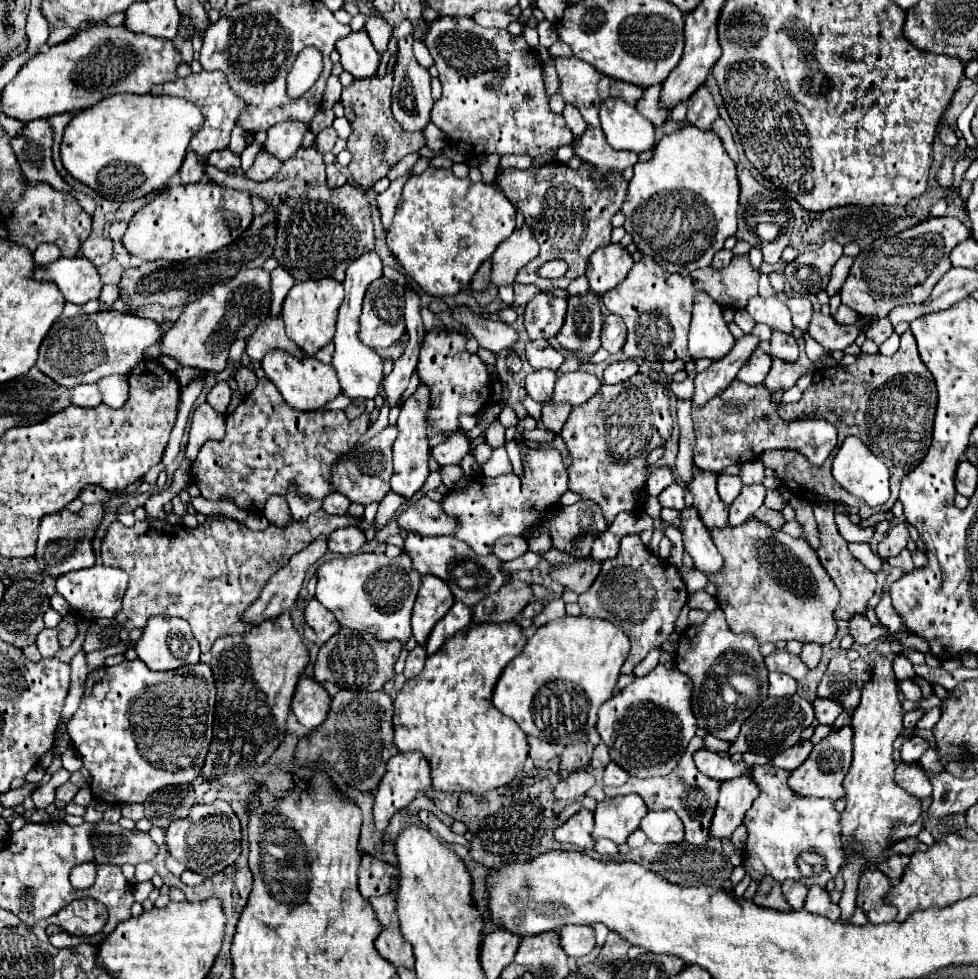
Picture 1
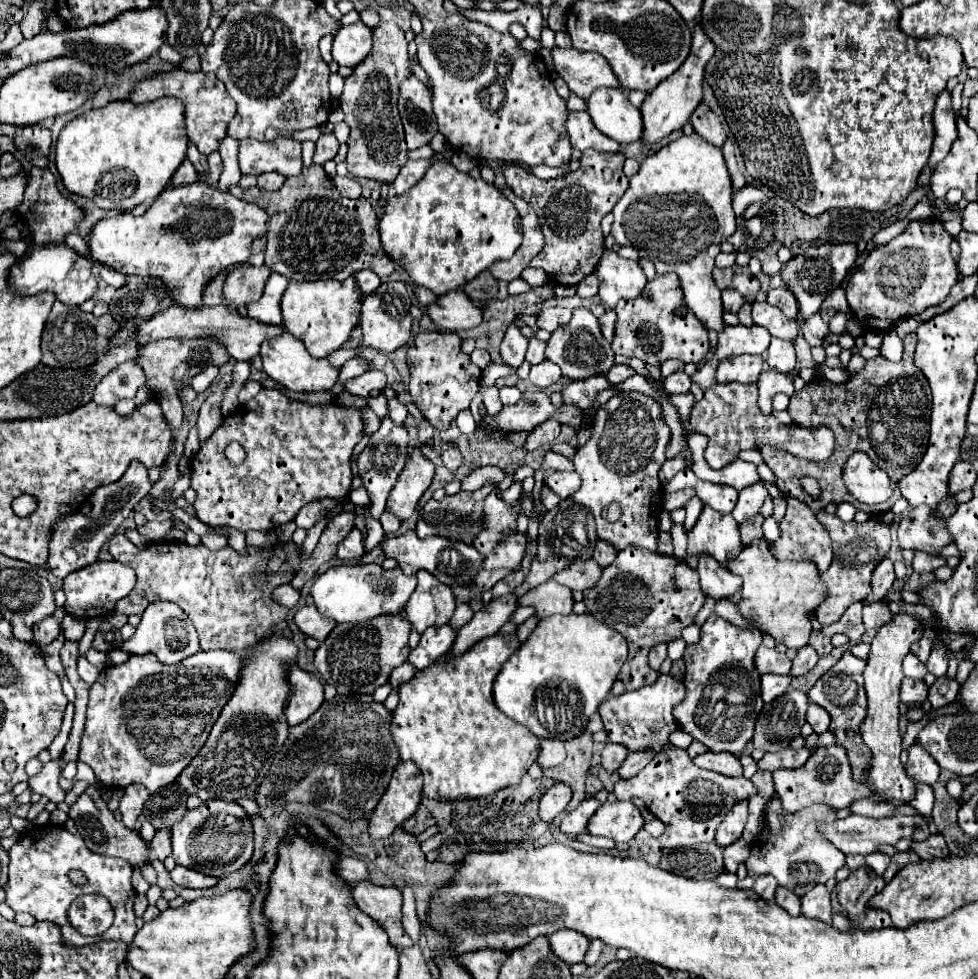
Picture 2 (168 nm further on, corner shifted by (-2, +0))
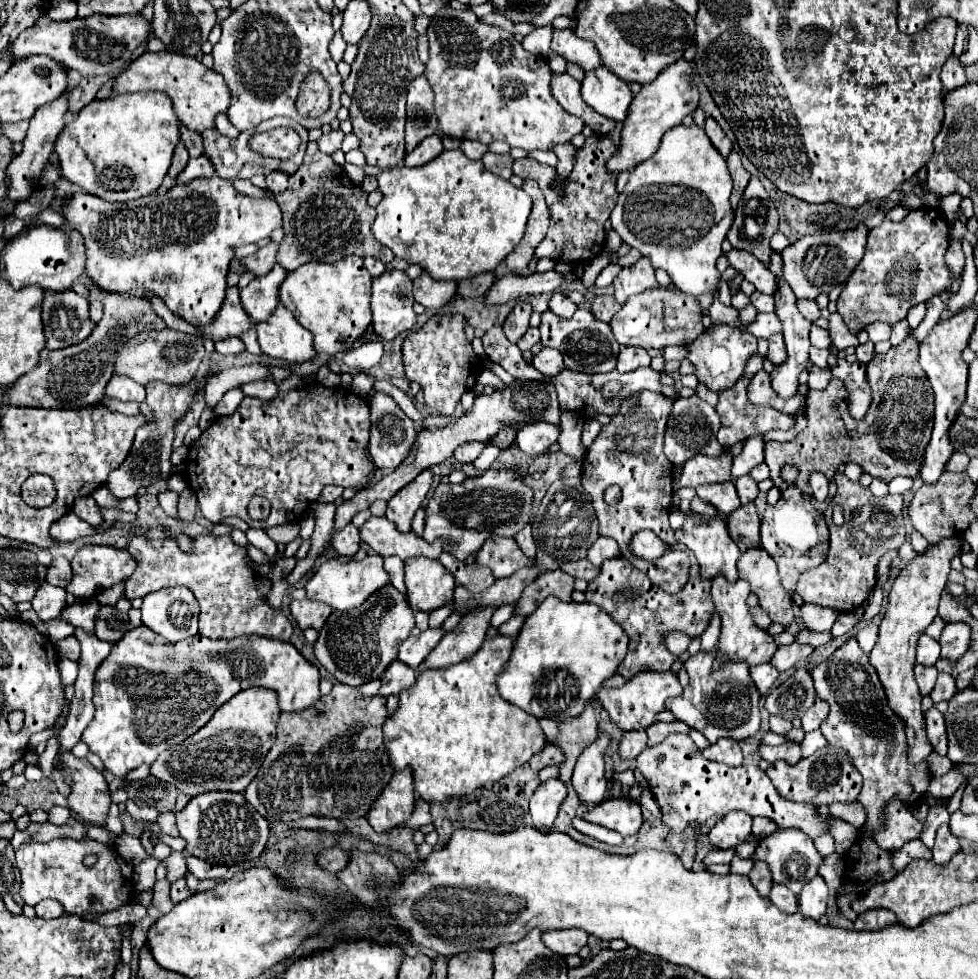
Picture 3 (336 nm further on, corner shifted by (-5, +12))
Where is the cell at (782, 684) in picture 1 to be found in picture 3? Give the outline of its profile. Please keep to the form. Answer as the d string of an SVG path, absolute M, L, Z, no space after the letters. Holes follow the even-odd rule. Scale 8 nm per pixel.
M762 663L762 665L756 665L756 667L750 667L750 675L752 675L752 681L756 683L758 691L762 695L766 695L772 687L772 683L776 681L778 677L778 671L776 667L772 667L770 663Z

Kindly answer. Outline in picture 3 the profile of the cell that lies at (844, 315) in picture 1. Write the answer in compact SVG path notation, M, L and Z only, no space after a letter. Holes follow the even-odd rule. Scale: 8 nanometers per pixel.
M838 313L830 315L830 337L832 337L832 347L836 347L838 351L858 345L858 337L852 335L852 331L848 331L848 325L844 323L844 319L840 319Z

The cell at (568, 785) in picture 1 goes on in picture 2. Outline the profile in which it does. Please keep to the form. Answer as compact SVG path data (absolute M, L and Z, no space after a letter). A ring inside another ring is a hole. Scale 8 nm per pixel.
M555 783L539 801L539 817L543 823L551 823L561 811L565 811L567 803L571 801L571 787L565 783Z

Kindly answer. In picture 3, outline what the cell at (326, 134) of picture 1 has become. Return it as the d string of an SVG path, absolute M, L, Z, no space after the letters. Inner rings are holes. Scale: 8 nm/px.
M332 129L330 133L324 133L320 139L318 139L318 149L326 155L332 155L336 149L340 149L340 143L342 143L342 137L344 133L340 129Z

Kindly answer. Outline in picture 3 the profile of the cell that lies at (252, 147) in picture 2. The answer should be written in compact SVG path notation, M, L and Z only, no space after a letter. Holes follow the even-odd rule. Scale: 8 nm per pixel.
M298 125L298 131L300 131L300 137L302 137L302 145L298 149L298 153L288 159L288 161L276 161L276 159L268 159L268 157L262 157L262 155L256 155L256 151L252 151L248 147L248 137L252 137L252 131L244 131L240 133L236 139L230 139L230 137L224 137L220 135L216 129L210 129L210 131L204 131L202 137L204 137L204 153L212 159L214 167L216 167L216 173L222 177L222 179L234 179L234 177L240 177L240 179L250 179L252 175L268 175L268 171L284 171L284 173L294 173L300 163L302 163L302 157L304 157L304 151L306 151L306 145L308 145L308 131L304 127Z

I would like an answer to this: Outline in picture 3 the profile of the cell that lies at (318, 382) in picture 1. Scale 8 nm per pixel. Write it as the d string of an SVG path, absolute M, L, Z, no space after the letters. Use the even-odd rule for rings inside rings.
M278 305L268 321L258 323L256 331L262 351L274 359L304 363L316 357L312 333L300 327L300 323L284 305Z

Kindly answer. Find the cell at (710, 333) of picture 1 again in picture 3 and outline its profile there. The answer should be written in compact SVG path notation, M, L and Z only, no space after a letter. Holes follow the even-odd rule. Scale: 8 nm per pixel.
M678 125L672 127L672 131L664 133L660 149L652 155L652 159L648 159L648 163L640 163L640 167L632 169L630 181L620 193L618 203L610 215L612 229L624 239L624 243L640 249L644 257L650 257L654 267L664 269L682 293L694 297L716 293L720 283L716 259L722 255L720 245L734 223L730 191L732 179L726 167L726 159L720 155L720 151L716 151L716 147L712 147L706 131L698 125Z

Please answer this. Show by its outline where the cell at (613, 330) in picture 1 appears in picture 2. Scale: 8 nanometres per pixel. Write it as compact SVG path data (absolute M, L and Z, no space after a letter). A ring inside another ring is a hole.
M607 311L605 315L599 317L599 325L601 325L601 333L607 341L613 339L613 331L615 331L615 311Z

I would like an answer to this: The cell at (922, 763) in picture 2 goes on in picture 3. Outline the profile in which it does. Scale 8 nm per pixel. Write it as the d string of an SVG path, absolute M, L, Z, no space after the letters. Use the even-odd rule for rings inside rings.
M928 709L924 711L924 721L926 721L926 737L932 749L938 755L946 755L946 727L944 727L944 717L938 709Z

